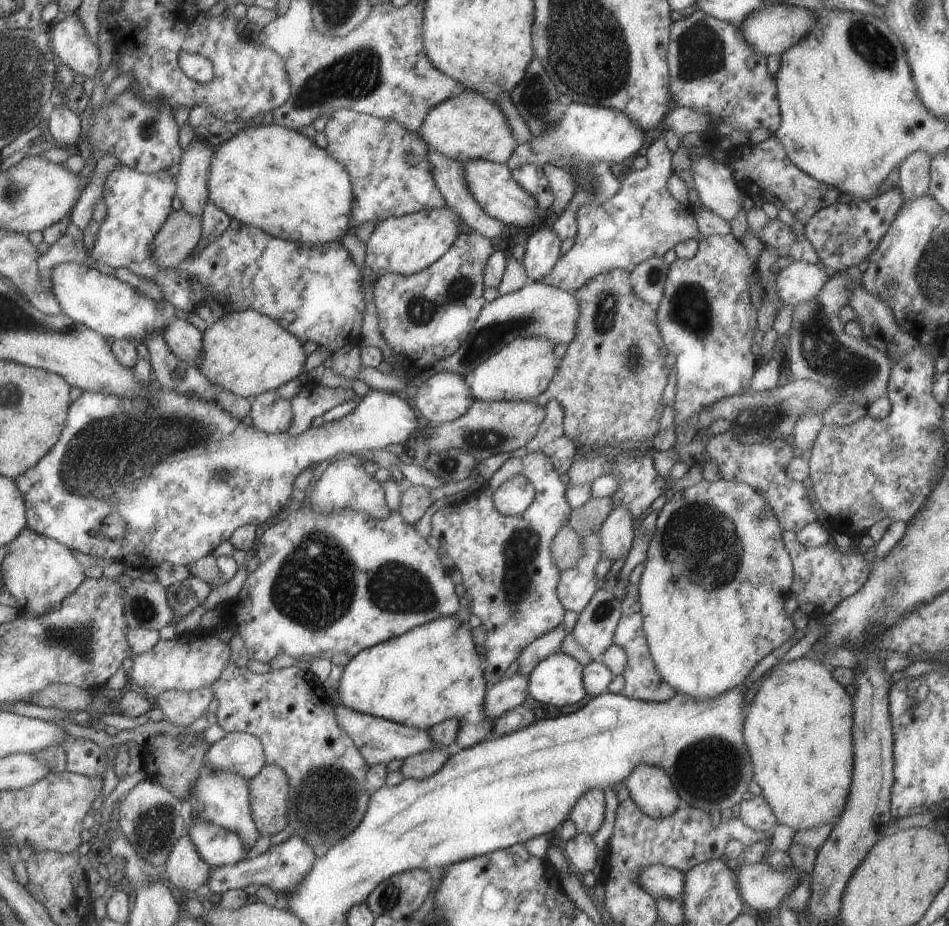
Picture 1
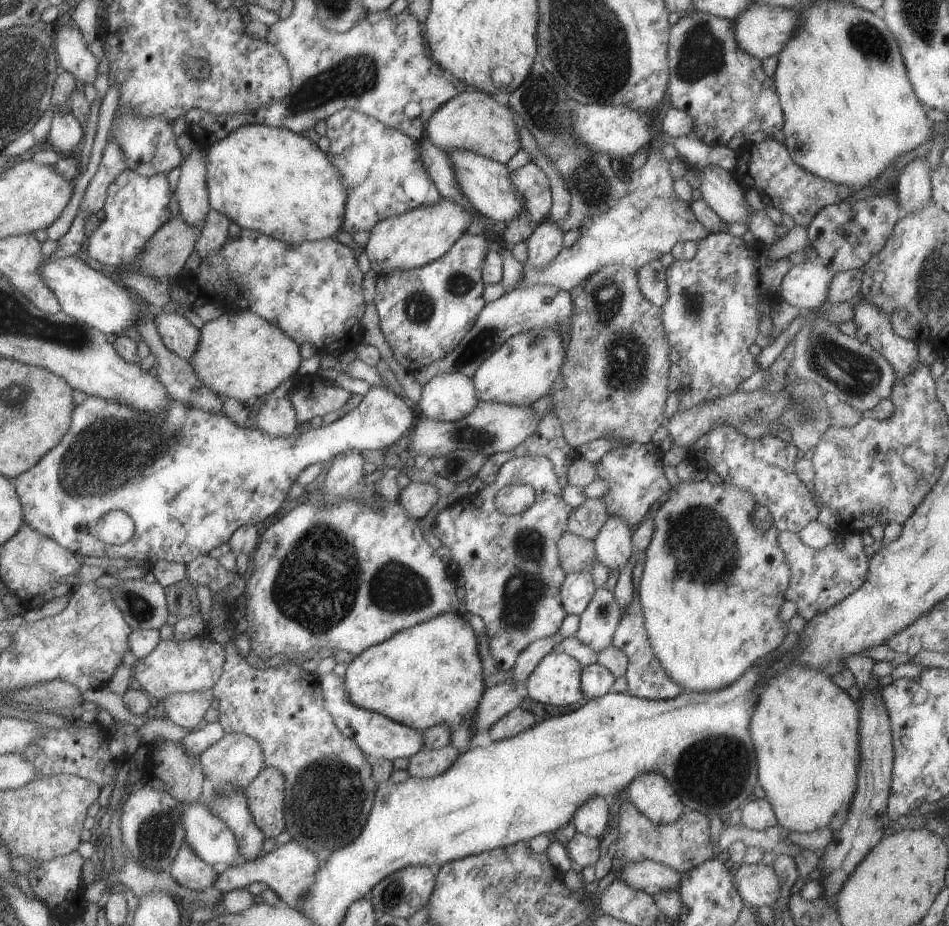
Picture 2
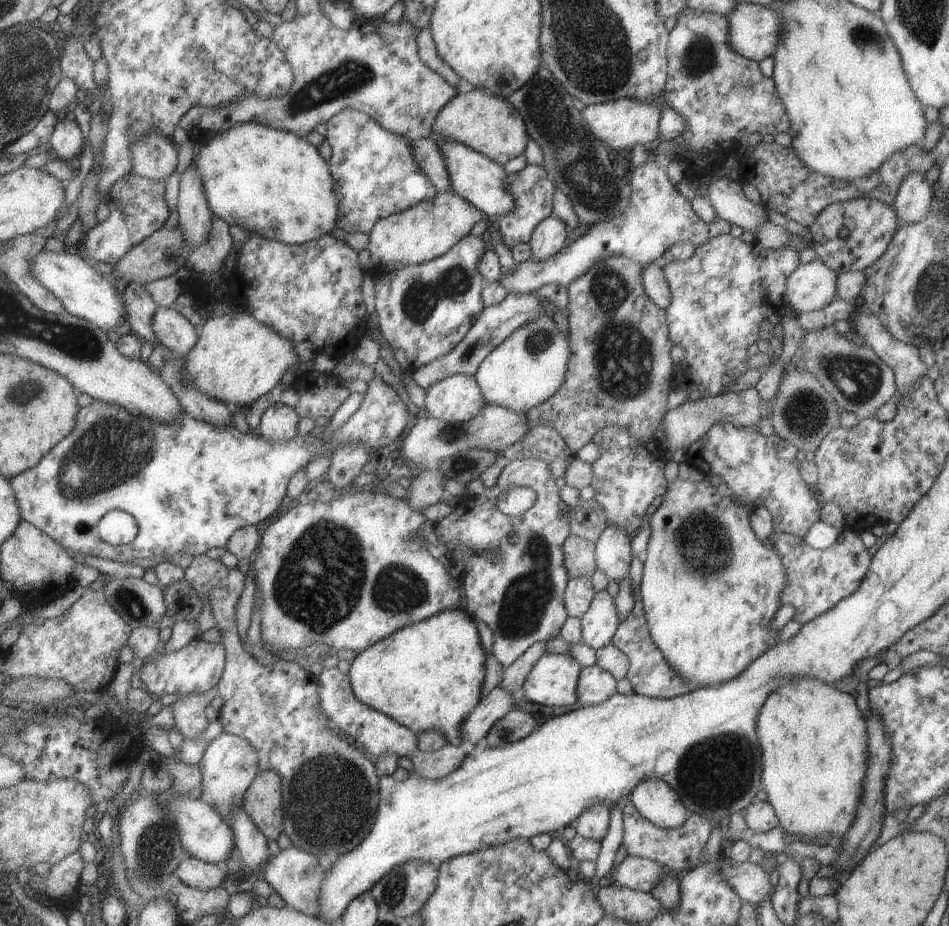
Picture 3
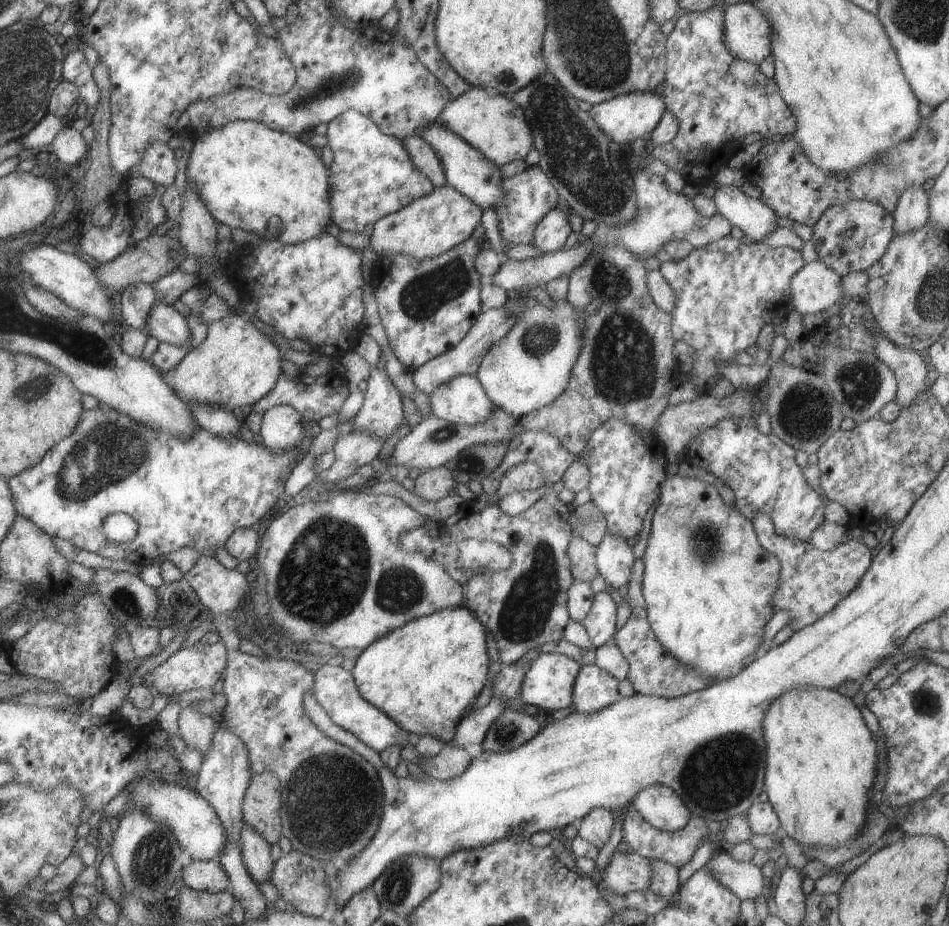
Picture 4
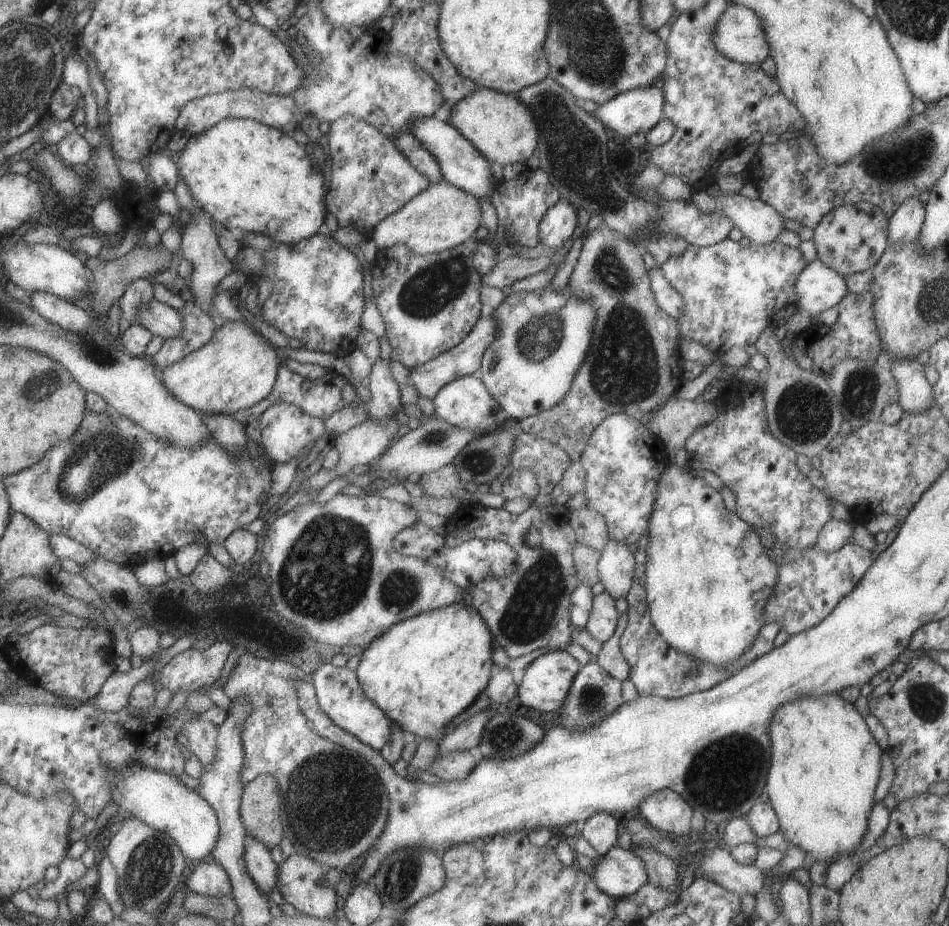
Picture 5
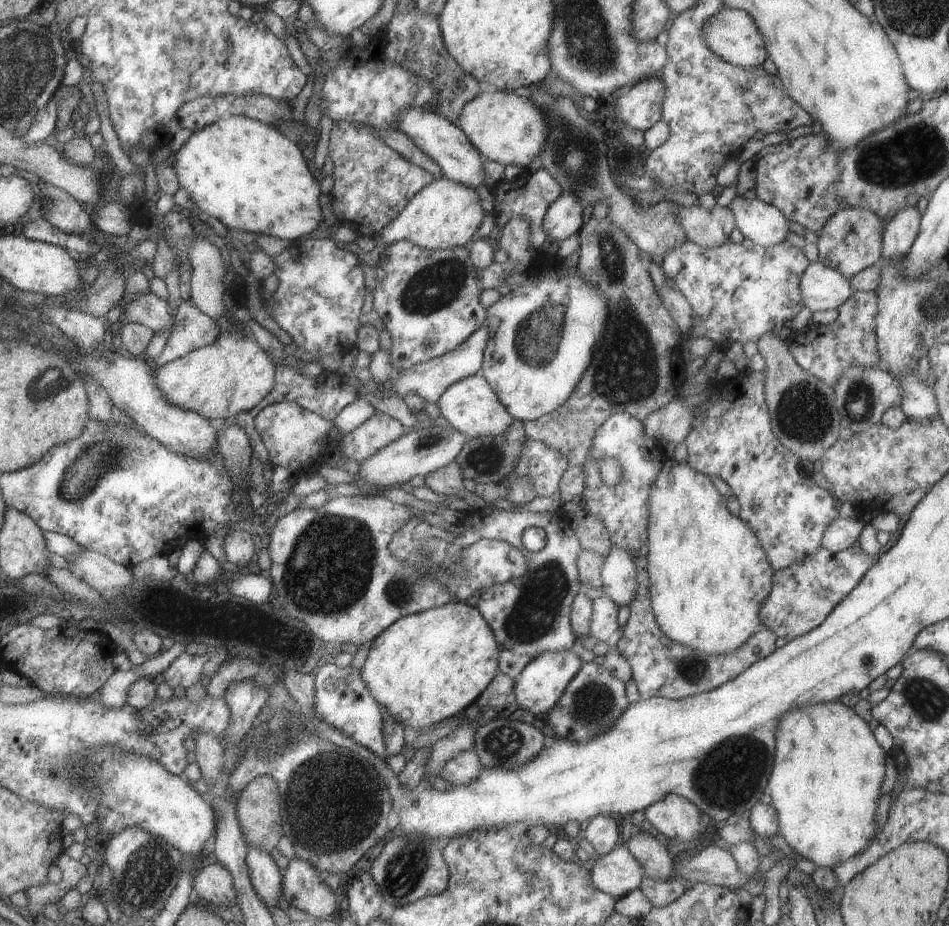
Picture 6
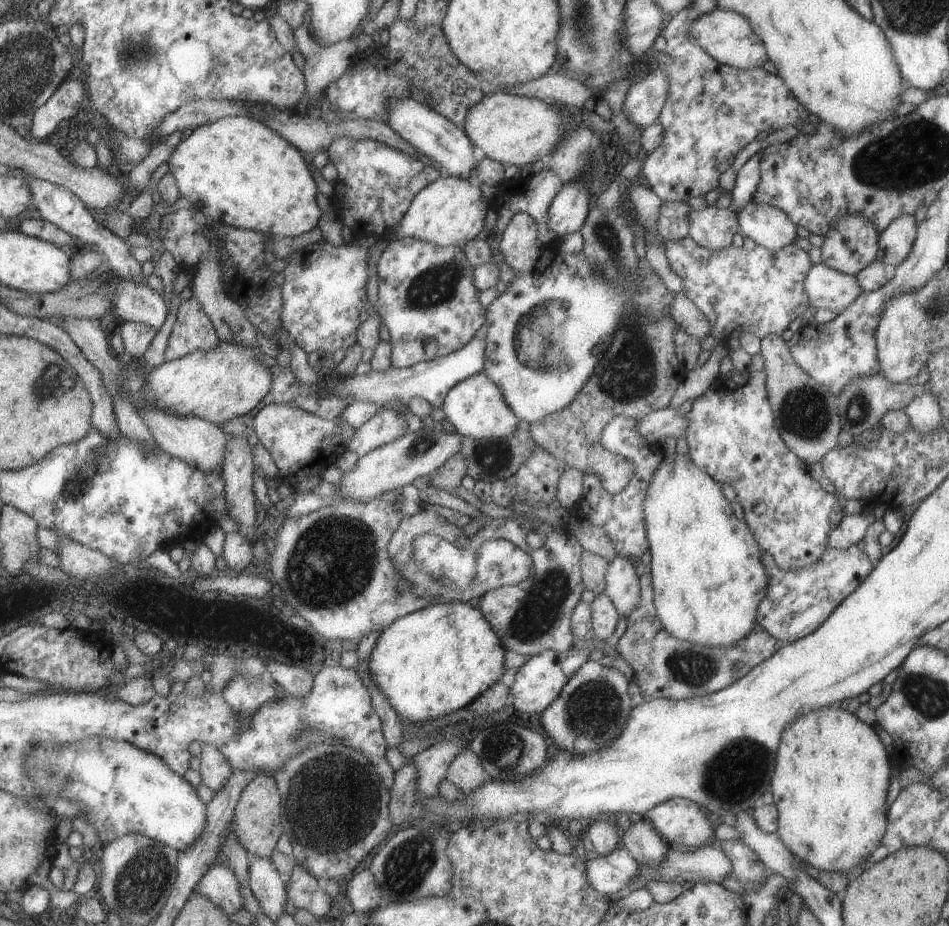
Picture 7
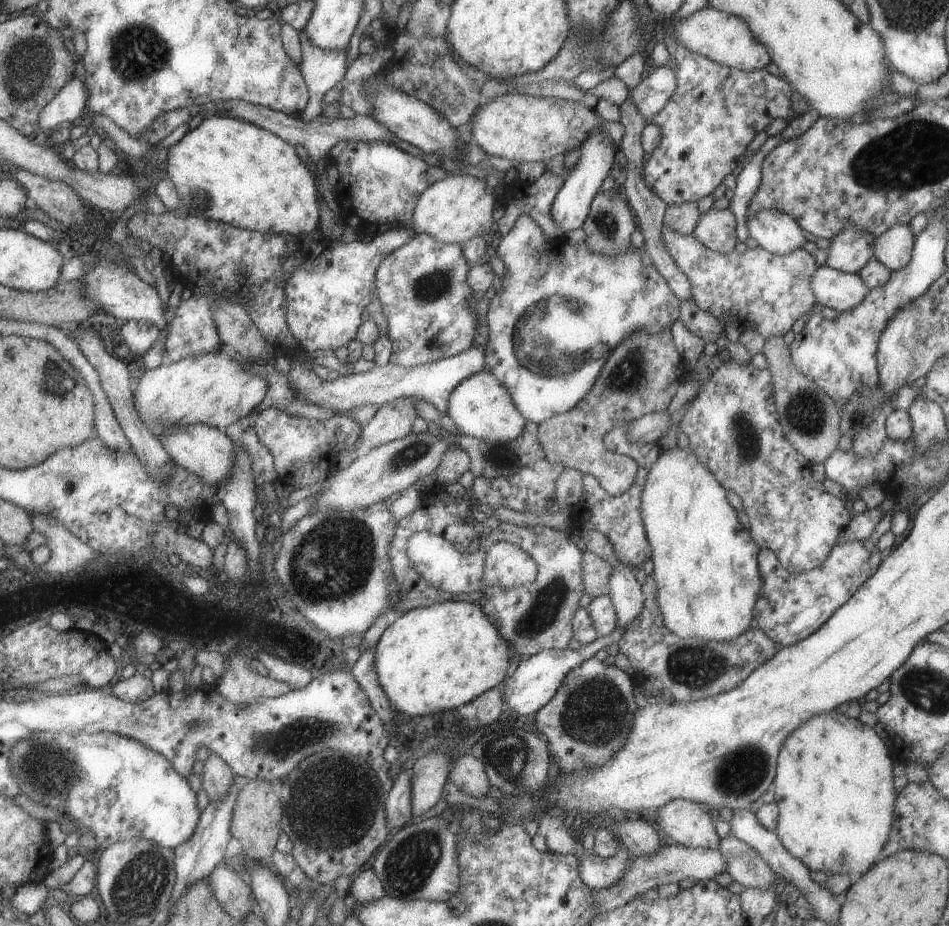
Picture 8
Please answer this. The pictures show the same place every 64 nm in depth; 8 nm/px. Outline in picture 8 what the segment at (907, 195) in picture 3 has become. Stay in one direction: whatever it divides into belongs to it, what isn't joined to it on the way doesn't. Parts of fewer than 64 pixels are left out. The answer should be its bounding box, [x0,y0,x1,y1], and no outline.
[874,222,915,271]

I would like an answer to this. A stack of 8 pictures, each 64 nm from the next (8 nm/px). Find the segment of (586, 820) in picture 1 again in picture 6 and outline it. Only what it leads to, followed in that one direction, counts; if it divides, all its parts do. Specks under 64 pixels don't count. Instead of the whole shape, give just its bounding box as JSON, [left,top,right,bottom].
[581,815,622,857]

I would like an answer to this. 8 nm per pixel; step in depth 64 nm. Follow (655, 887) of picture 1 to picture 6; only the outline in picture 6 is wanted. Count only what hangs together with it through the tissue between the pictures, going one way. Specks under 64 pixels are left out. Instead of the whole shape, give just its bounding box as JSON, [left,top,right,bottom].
[587,842,646,900]

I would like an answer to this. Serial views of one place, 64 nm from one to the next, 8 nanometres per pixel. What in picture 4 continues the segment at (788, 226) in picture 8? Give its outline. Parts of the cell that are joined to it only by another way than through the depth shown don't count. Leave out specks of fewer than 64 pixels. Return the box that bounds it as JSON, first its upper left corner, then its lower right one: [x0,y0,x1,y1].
[712,185,777,241]

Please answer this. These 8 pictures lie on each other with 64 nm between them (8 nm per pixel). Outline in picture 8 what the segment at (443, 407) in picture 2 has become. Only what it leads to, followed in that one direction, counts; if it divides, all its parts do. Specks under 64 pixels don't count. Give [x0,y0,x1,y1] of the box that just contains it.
[446,370,526,443]

